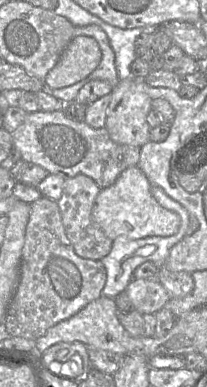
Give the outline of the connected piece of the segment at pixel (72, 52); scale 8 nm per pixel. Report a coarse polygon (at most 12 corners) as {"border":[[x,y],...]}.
{"border":[[76,36],[46,75],[50,90],[87,78],[100,61],[97,41]]}

